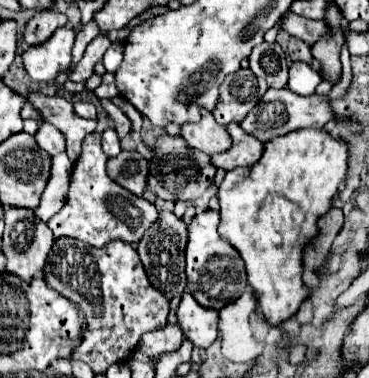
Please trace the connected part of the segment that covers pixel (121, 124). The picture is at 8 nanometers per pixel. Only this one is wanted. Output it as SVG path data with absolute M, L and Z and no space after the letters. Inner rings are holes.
M103 99L103 101L99 101L99 103L101 103L101 107L107 111L109 119L115 123L115 131L119 133L119 137L123 139L123 137L131 131L131 121L129 121L129 117L127 117L117 105L113 105L113 101Z

